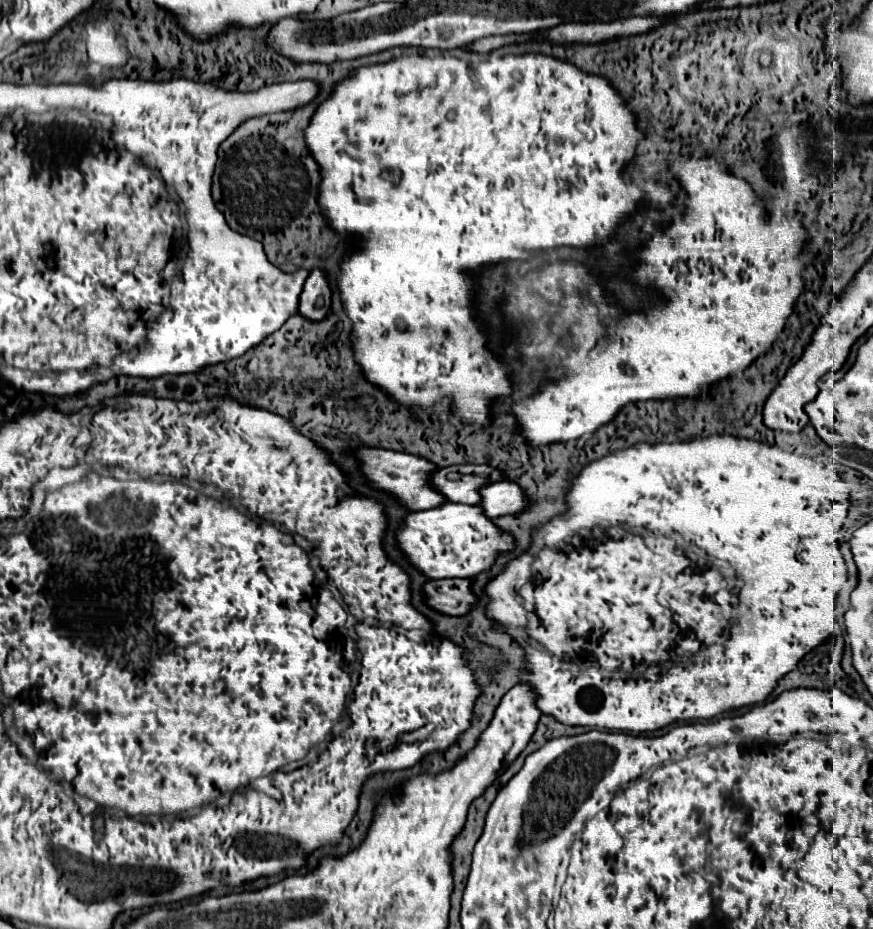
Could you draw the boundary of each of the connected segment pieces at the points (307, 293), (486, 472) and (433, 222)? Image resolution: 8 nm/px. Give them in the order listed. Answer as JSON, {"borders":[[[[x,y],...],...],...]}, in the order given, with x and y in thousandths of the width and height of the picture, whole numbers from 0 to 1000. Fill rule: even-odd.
{"borders":[[[[357,290],[344,318],[341,335],[348,337],[348,341],[353,341],[355,346],[369,346],[378,333],[378,326],[380,326],[380,311],[373,292]]],[[[518,501],[495,511],[495,520],[513,539],[534,544],[550,544],[552,524],[580,516],[577,507],[561,501]]],[[[584,59],[577,64],[561,64],[559,68],[545,68],[543,72],[536,72],[518,61],[458,61],[442,70],[415,72],[405,83],[392,87],[360,122],[357,135],[353,139],[353,158],[357,160],[362,173],[367,173],[369,178],[371,195],[367,199],[367,221],[371,221],[378,242],[385,249],[408,251],[415,255],[412,272],[403,274],[396,283],[389,285],[387,309],[396,328],[396,337],[403,343],[405,352],[408,389],[419,399],[422,410],[442,419],[444,425],[456,434],[479,438],[486,445],[506,445],[513,438],[520,445],[541,451],[543,455],[559,453],[561,429],[570,425],[584,425],[586,419],[580,406],[580,397],[575,397],[564,380],[557,378],[557,363],[550,356],[550,350],[545,348],[543,335],[538,330],[543,305],[541,298],[534,296],[534,292],[577,279],[605,279],[607,270],[612,268],[632,268],[641,264],[685,264],[692,255],[701,253],[703,242],[708,242],[722,227],[726,227],[726,221],[733,216],[733,212],[749,216],[749,223],[767,219],[770,210],[761,199],[747,195],[722,199],[710,188],[715,175],[724,169],[733,147],[735,143],[726,135],[726,124],[694,85],[674,81],[658,70],[637,66],[635,61],[625,59]],[[456,343],[465,348],[463,356],[456,354]]]]}

